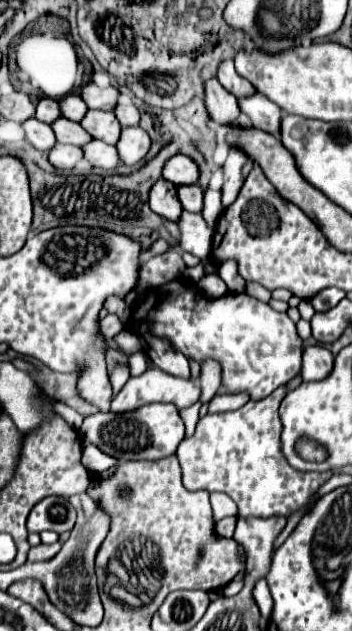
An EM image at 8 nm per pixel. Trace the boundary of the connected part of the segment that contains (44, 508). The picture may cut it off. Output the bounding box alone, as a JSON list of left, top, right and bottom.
[27,495,75,533]

